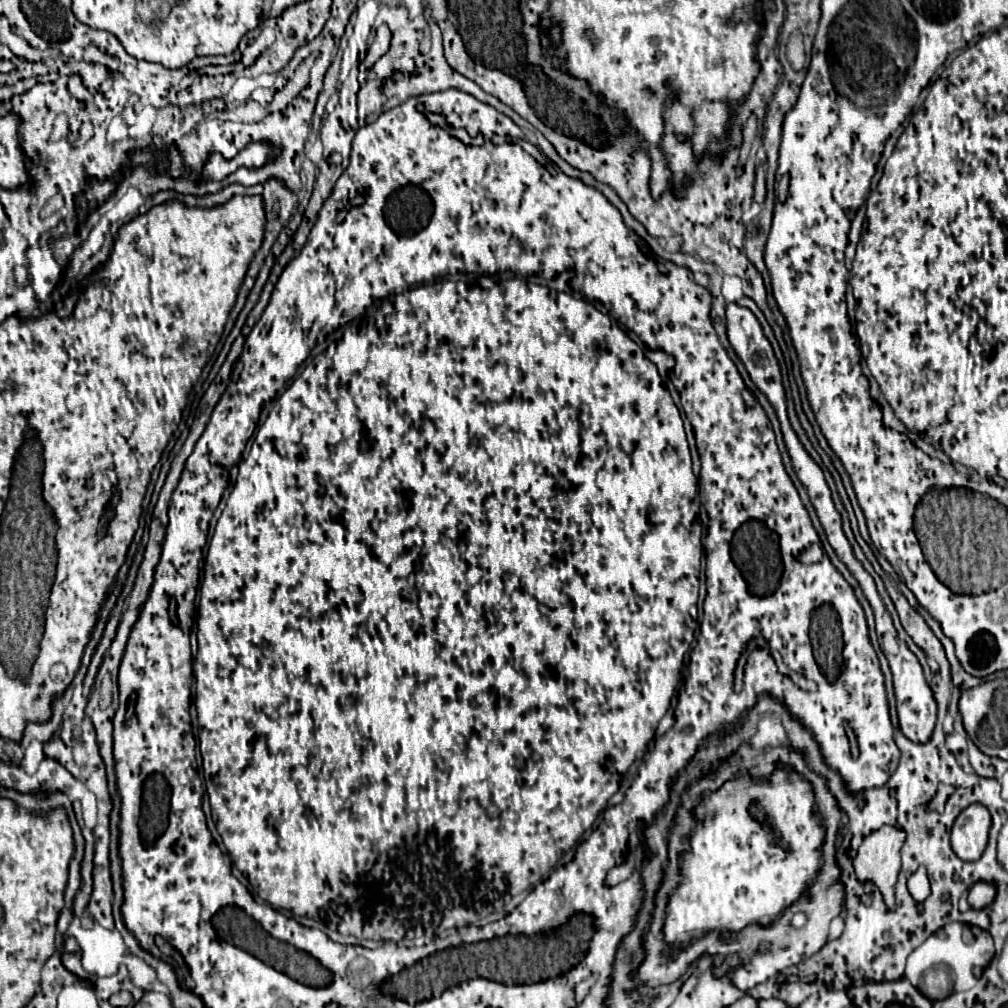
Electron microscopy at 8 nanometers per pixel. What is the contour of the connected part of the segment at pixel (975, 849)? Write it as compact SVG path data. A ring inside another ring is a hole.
M971 804L957 816L953 824L951 830L953 852L965 862L979 860L987 846L989 828L991 828L989 810L981 804Z

